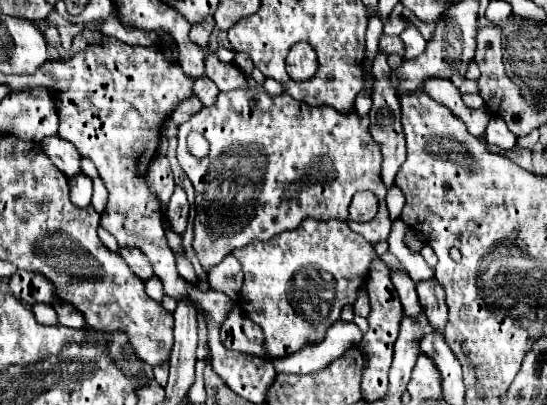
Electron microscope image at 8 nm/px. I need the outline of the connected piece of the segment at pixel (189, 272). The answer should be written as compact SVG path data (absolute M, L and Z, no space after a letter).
M176 256L176 262L178 262L178 272L180 272L180 276L182 276L182 278L188 278L190 282L198 286L201 285L201 282L198 280L194 271L194 266L192 266L192 262L190 262L190 260Z

